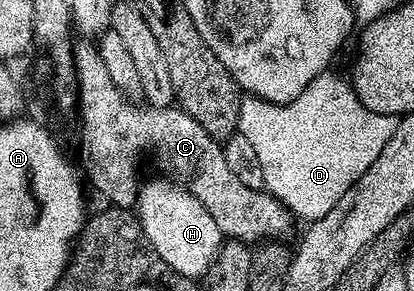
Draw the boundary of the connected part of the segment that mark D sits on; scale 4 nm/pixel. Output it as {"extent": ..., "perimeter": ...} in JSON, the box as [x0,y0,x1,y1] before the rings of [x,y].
{"extent":[238,70,398,222],"perimeter":[[[329,70],[323,72],[321,76],[316,76],[289,104],[271,104],[269,100],[262,100],[260,97],[251,94],[245,95],[240,101],[238,132],[239,135],[245,136],[249,140],[250,146],[254,146],[254,151],[258,154],[258,162],[262,162],[264,188],[275,200],[279,200],[292,213],[293,217],[300,219],[301,216],[304,222],[320,220],[326,214],[330,214],[330,210],[334,210],[334,206],[342,198],[342,194],[346,194],[346,190],[353,188],[362,178],[362,174],[366,174],[366,170],[370,170],[374,158],[378,158],[378,154],[382,154],[382,146],[386,146],[386,142],[390,142],[398,123],[397,117],[383,116],[366,106],[362,106],[362,102],[357,98],[356,91],[352,88],[351,83],[345,77],[343,80],[342,77],[335,76],[334,72]]]}

